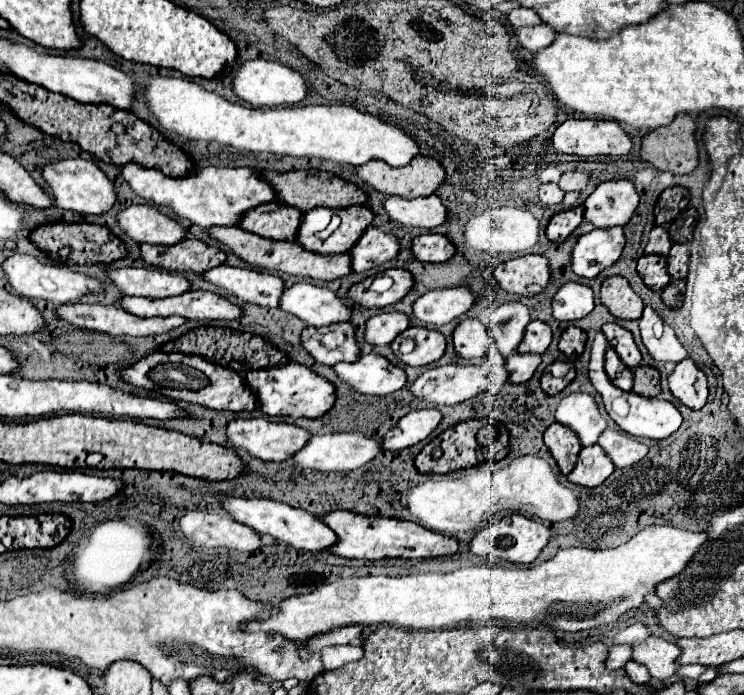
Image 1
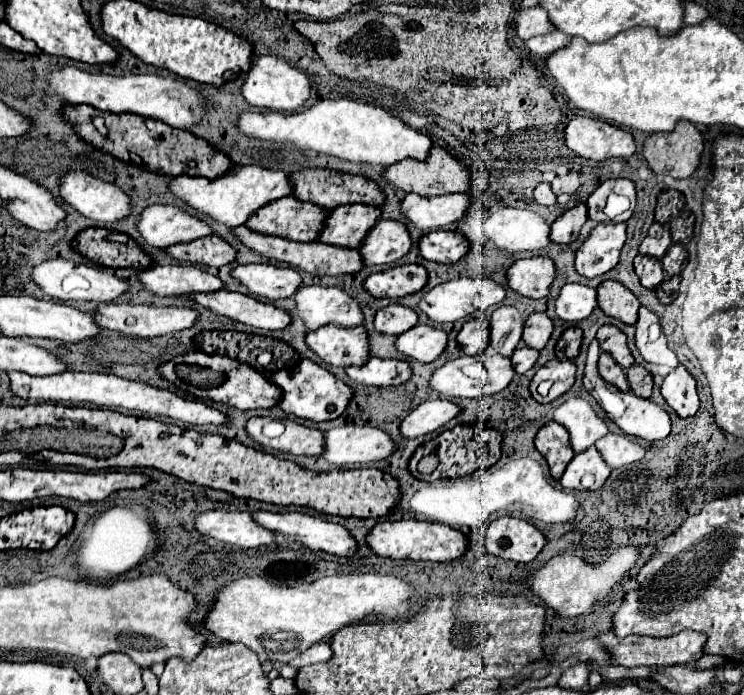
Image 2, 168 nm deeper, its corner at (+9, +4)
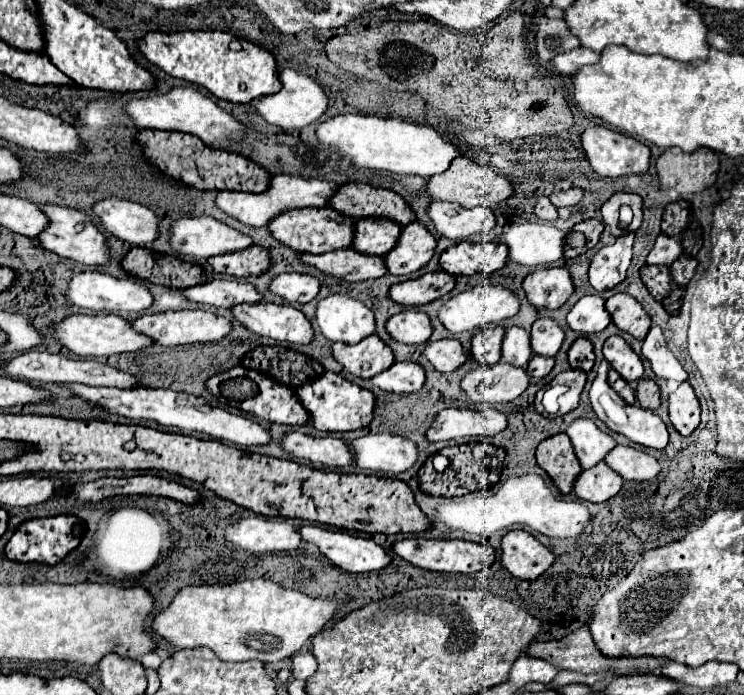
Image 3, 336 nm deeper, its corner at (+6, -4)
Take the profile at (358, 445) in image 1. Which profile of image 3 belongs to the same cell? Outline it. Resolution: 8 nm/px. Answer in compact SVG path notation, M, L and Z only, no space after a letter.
M392 433L366 435L350 445L354 451L354 465L360 469L398 475L408 471L418 459L418 445Z

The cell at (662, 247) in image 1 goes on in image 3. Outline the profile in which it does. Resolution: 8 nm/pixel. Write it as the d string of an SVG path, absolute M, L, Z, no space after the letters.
M658 235L652 251L648 253L650 265L672 265L682 255L682 243L678 237Z

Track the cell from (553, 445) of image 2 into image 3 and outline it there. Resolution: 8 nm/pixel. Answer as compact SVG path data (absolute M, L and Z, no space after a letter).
M558 433L554 437L544 439L536 451L538 465L550 475L554 485L562 495L572 493L576 475L582 473L582 467L572 451L572 443L566 433Z

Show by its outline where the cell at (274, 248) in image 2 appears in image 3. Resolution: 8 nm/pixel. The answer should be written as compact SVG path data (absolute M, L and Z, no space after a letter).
M352 247L350 249L338 249L332 253L322 255L300 255L304 263L314 265L316 269L334 275L344 281L368 281L378 279L386 275L386 263L384 257L378 255L366 255L358 253Z

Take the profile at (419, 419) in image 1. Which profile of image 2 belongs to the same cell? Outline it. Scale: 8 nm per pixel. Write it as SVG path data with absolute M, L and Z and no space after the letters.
M445 399L425 401L403 419L399 431L405 439L427 435L427 433L433 433L435 429L443 427L459 411L461 411L459 405L455 405L451 401L445 401Z

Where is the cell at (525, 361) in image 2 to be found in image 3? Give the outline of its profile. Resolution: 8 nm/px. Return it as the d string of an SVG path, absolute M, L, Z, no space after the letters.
M534 355L530 365L528 365L528 375L530 377L546 377L554 367L554 357L542 357L542 355Z

